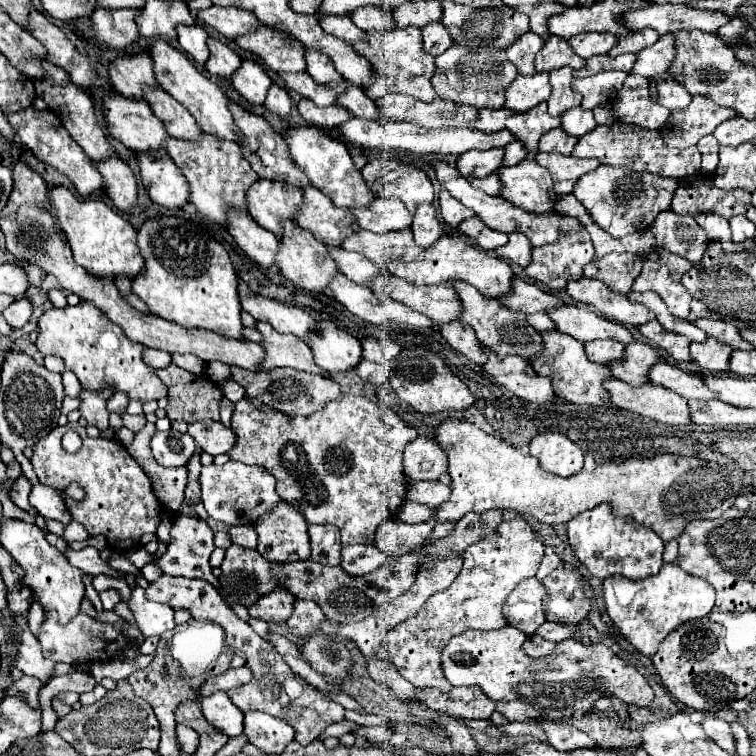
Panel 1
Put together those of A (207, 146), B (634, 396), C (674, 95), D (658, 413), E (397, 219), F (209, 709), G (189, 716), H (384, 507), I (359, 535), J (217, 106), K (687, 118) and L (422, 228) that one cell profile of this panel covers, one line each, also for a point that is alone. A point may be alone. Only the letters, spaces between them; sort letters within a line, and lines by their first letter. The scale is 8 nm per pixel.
A
B D
C
E
F
G
H I
J
K
L

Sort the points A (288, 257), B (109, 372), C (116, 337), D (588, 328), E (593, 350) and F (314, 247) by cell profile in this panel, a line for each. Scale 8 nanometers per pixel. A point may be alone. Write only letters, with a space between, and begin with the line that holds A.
A F
B C
D
E

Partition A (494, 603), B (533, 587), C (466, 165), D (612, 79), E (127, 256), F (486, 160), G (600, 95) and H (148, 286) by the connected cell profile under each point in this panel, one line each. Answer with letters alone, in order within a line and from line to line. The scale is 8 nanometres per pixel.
A
B
C F
D G
E
H

